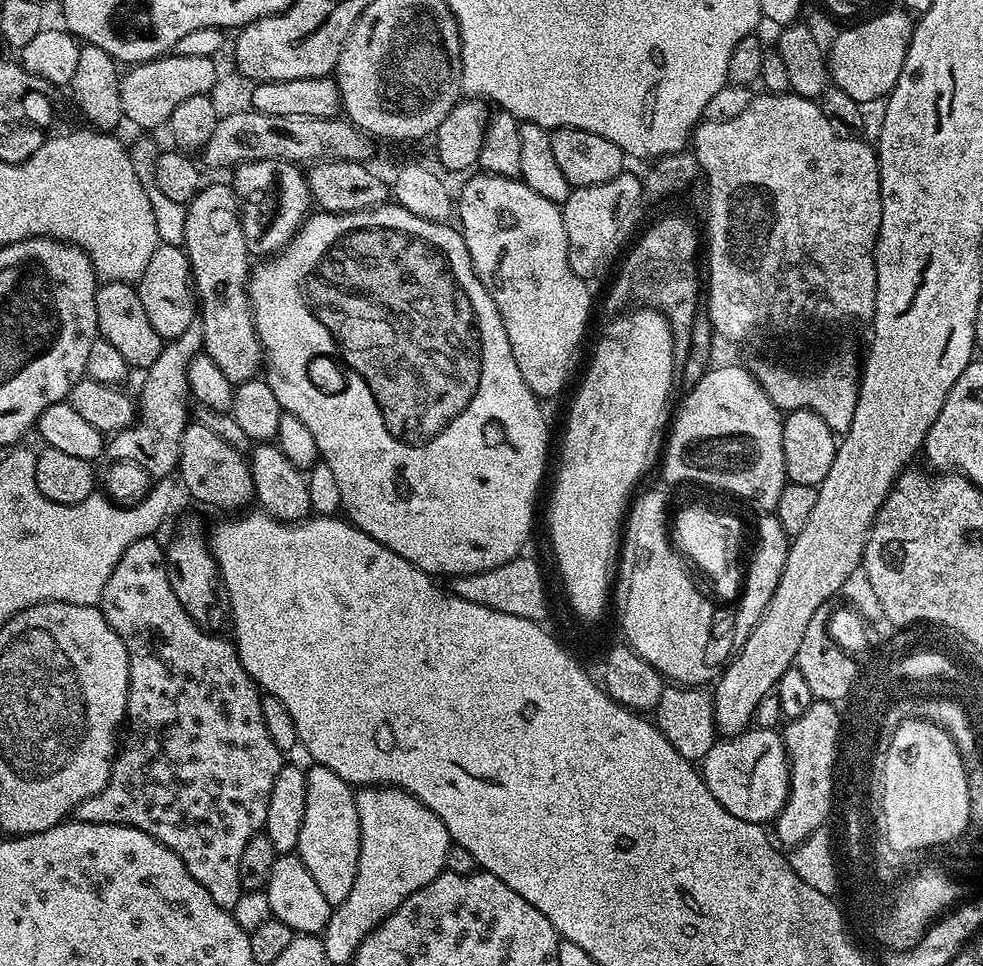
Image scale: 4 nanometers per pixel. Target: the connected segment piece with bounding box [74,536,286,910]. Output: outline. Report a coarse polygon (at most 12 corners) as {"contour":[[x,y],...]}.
{"contour":[[165,545],[98,607],[126,731],[75,819],[125,824],[229,910],[286,763],[231,639]]}

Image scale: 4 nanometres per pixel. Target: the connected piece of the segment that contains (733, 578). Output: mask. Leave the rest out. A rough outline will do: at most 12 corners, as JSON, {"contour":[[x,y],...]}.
{"contour":[[702,504],[673,518],[673,547],[715,594],[743,587],[741,520]]}

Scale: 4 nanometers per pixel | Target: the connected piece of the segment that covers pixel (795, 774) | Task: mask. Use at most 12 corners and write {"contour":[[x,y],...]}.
{"contour":[[833,701],[783,725],[788,800],[774,821],[800,844],[833,815]]}

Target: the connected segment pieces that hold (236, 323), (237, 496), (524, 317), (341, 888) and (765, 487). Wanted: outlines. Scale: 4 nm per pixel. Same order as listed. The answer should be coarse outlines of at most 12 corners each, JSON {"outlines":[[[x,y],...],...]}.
{"outlines":[[[205,183],[187,209],[203,355],[234,386],[264,348],[248,296],[235,191]],[[210,426],[182,434],[178,480],[228,514],[256,495],[245,453]],[[469,175],[458,227],[514,362],[556,396],[584,336],[561,205]],[[313,763],[296,852],[333,906],[354,890],[353,785]],[[713,366],[670,424],[672,484],[775,509],[784,421],[755,375]]]}

